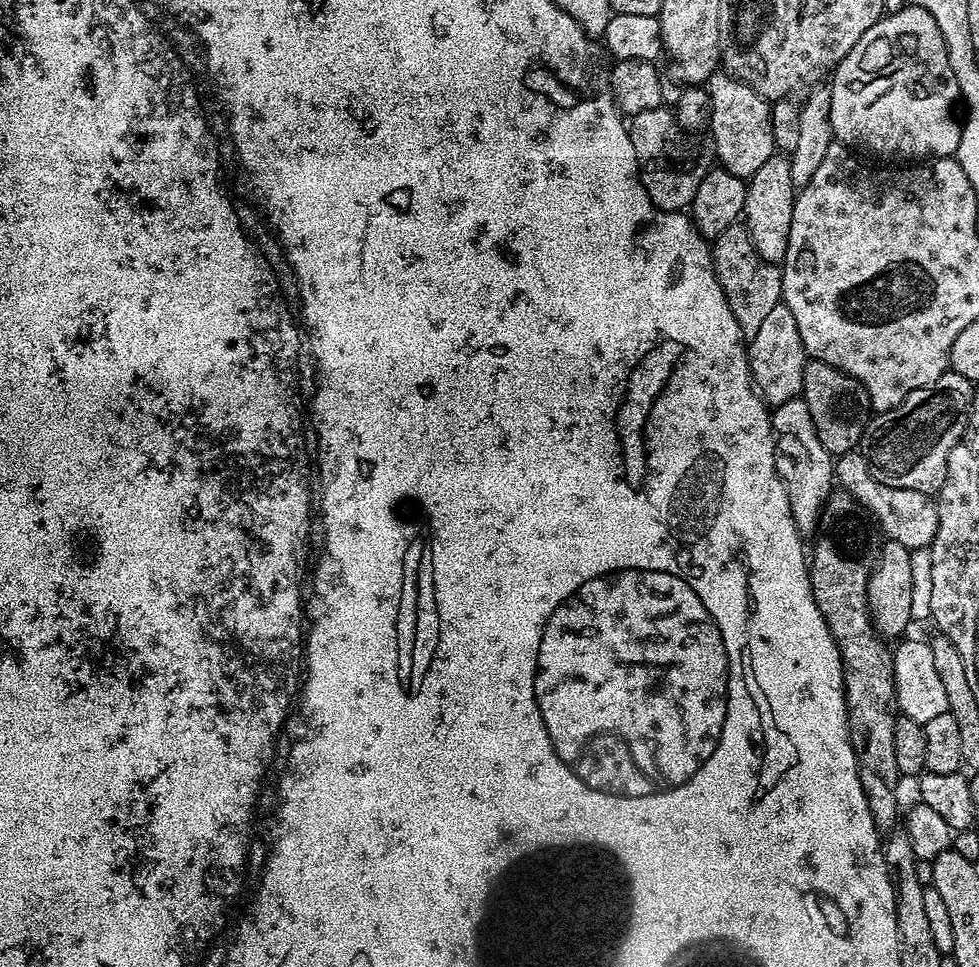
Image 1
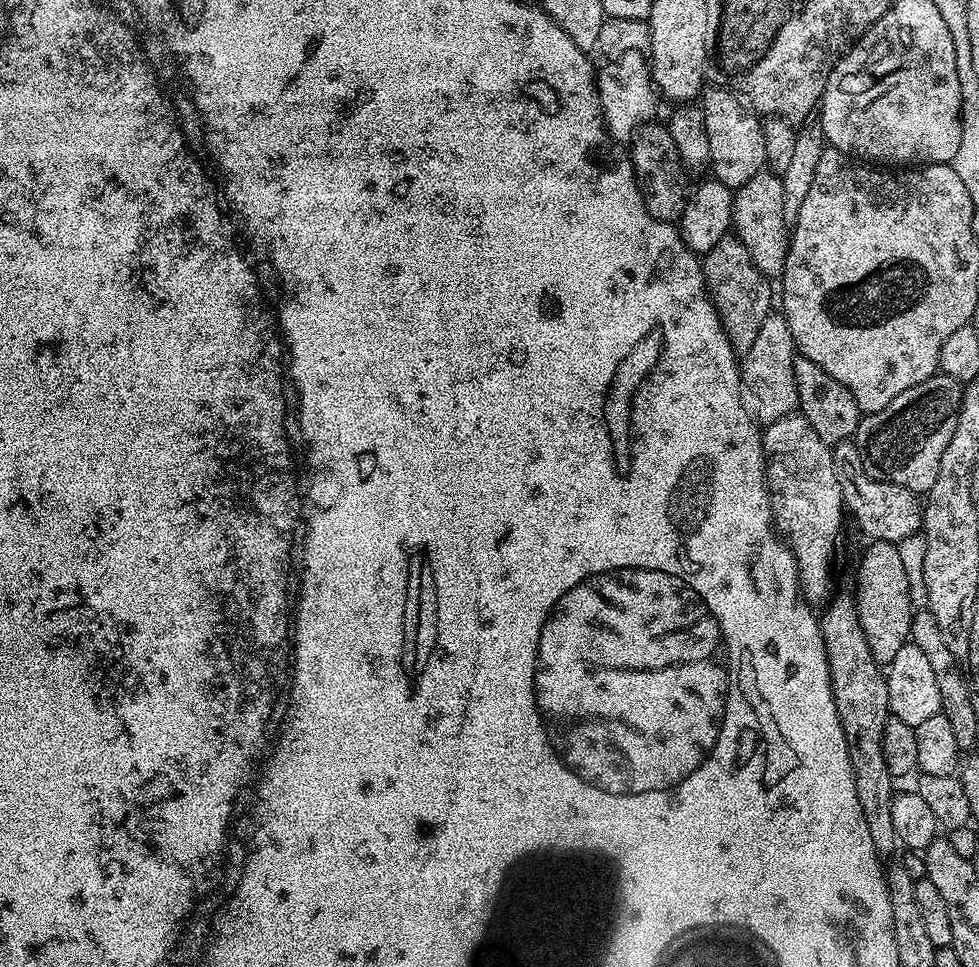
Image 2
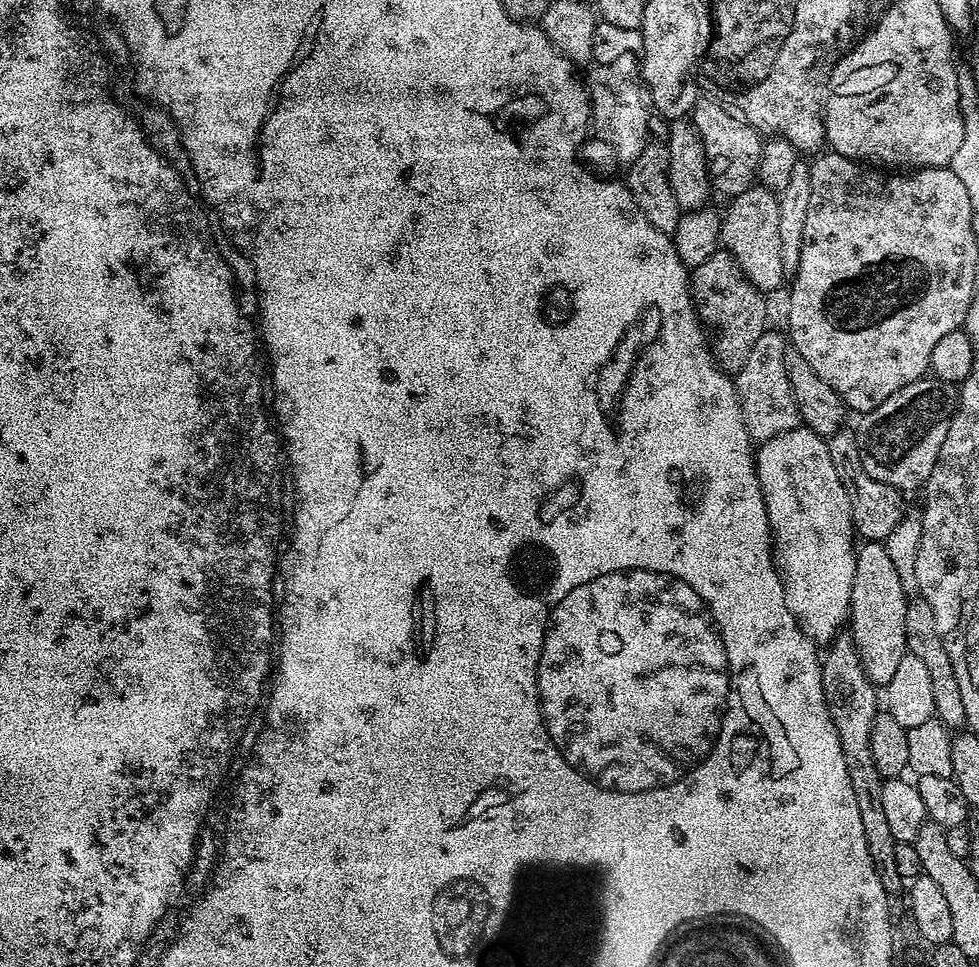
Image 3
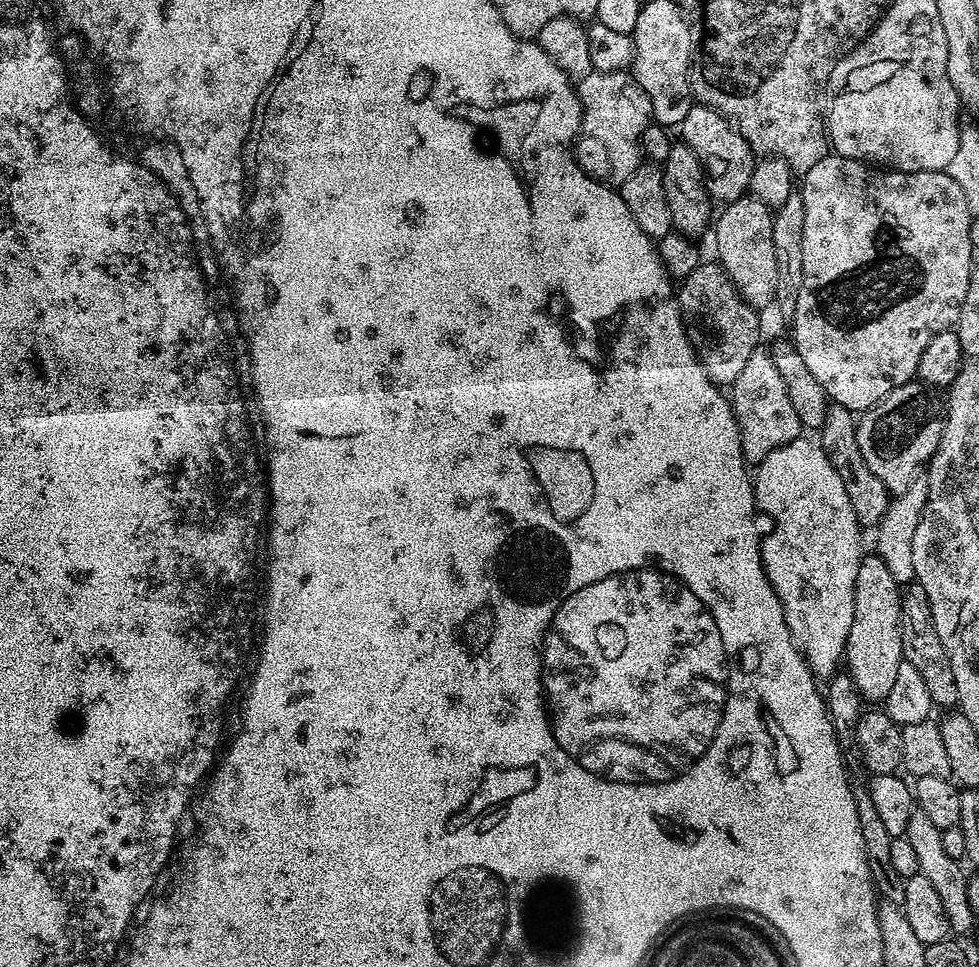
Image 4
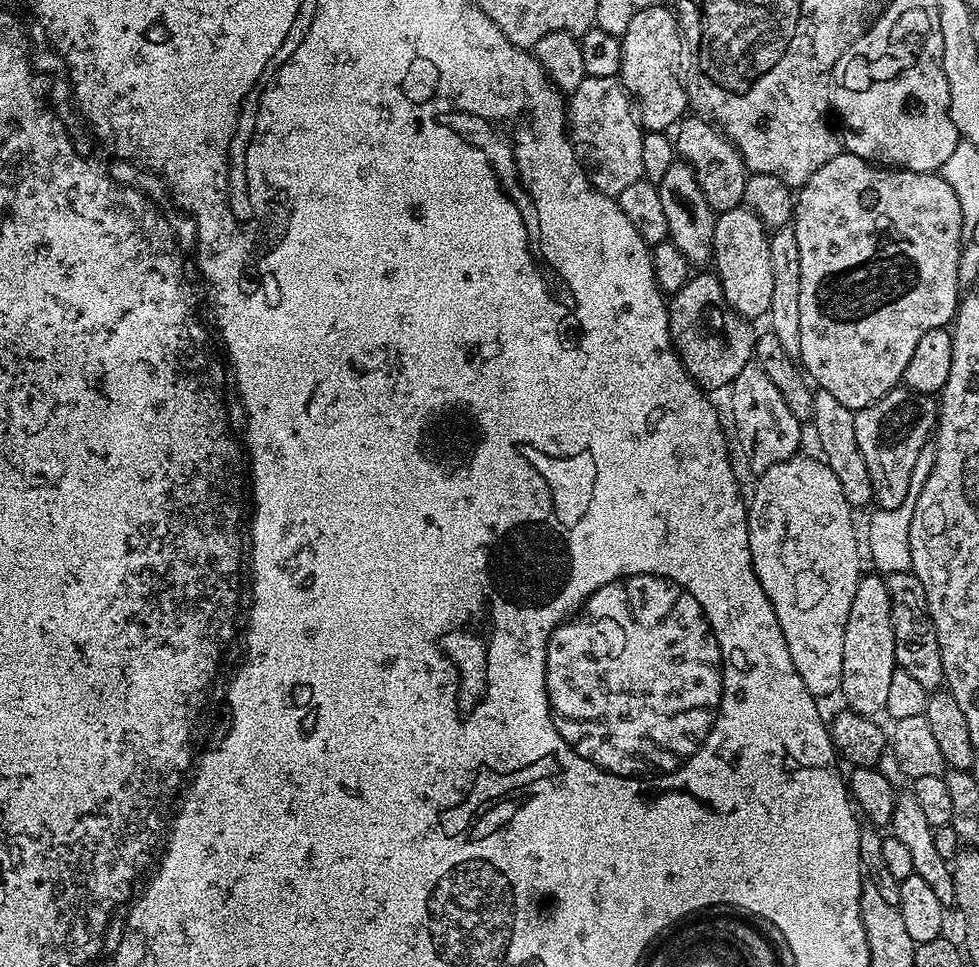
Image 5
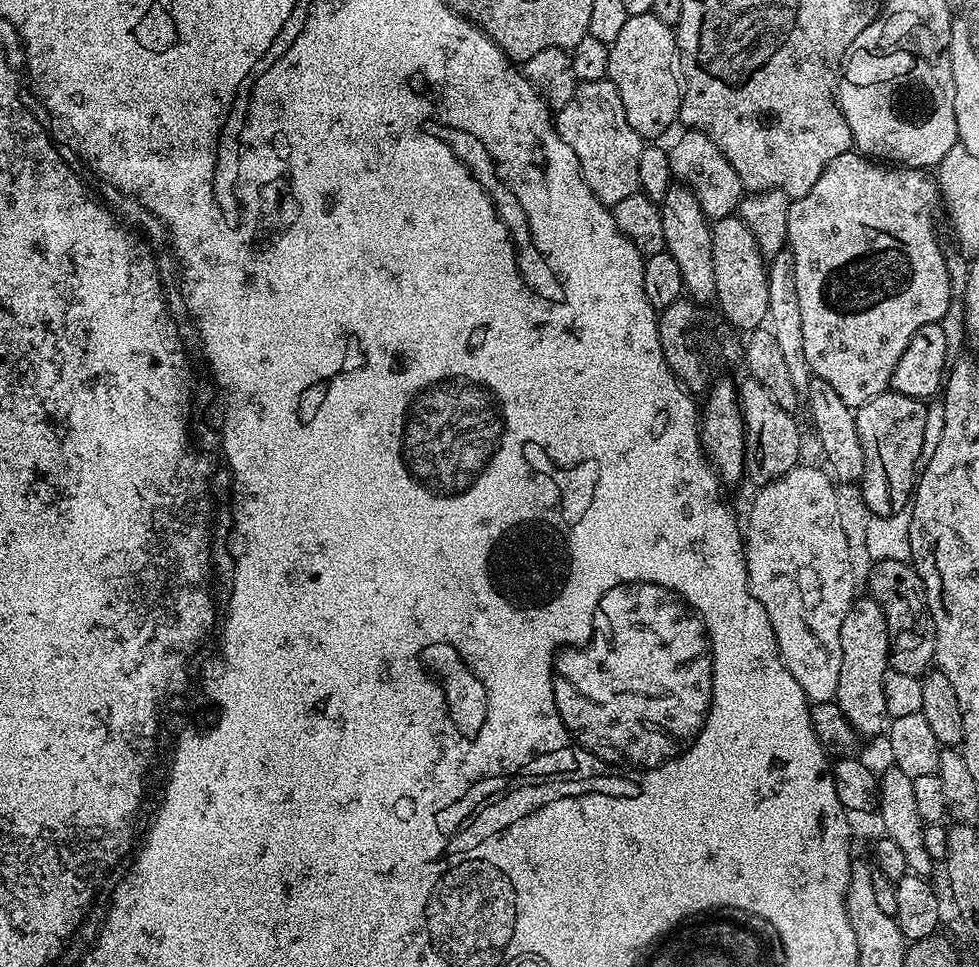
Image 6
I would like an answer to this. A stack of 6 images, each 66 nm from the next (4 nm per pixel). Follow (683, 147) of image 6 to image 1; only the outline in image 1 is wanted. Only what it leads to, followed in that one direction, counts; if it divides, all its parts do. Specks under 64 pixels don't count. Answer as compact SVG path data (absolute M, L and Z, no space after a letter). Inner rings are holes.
M718 70L706 85L710 94L710 132L712 128L712 140L716 143L716 156L719 167L730 170L738 178L747 181L748 177L766 162L777 151L776 143L772 137L770 126L770 114L772 109L769 101L759 96L749 86L737 80L735 76Z

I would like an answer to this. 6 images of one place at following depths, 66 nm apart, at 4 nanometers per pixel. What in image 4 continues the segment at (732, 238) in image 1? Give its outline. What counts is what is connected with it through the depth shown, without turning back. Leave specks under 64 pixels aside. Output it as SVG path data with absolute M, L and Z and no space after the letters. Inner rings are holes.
M702 262L691 274L686 274L686 278L679 281L676 303L684 317L688 340L706 374L717 386L731 386L746 367L750 354L758 351L761 313L741 298L719 262Z

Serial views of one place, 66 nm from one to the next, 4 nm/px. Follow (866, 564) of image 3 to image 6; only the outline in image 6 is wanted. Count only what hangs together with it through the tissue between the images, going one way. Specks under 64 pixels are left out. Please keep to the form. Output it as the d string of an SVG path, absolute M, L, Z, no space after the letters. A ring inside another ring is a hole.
M871 595L852 601L840 631L842 638L842 674L838 674L838 690L834 703L840 707L850 726L861 737L876 736L885 731L889 719L884 694L884 675L890 671L888 650L890 633L882 606Z

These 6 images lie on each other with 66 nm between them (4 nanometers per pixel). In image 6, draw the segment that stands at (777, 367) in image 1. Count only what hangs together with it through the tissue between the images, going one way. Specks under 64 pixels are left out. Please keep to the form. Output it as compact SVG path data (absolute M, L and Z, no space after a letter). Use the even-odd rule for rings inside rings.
M751 378L739 381L738 395L740 397L740 408L744 412L744 466L747 479L752 479L756 486L763 486L776 480L782 474L786 474L797 464L801 463L800 456L800 428L796 425L796 416L793 413L782 410L778 402L762 386L762 382Z

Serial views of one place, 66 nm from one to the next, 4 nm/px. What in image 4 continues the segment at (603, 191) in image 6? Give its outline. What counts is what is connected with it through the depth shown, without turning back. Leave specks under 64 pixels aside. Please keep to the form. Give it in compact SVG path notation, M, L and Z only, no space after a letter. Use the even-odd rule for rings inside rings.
M627 71L598 72L586 74L578 81L580 105L584 111L583 131L589 132L604 147L608 155L608 164L612 167L613 181L630 178L636 167L642 162L640 136L650 122L652 104L648 95L642 91Z

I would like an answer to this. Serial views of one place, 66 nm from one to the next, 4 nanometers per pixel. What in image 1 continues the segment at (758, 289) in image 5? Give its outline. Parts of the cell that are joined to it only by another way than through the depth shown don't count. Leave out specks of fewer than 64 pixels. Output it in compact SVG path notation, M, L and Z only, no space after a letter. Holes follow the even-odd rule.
M774 154L754 170L746 183L748 193L742 213L742 223L748 229L754 242L754 250L766 262L779 265L786 254L786 246L790 242L790 218L794 218L794 202L797 188L790 178L791 159L784 154Z

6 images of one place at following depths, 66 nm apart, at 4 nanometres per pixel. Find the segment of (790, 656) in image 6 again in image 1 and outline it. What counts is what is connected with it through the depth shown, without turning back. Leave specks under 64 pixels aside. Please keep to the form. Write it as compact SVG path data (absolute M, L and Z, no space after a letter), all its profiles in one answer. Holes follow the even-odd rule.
M802 398L782 402L771 409L772 430L776 433L776 469L786 486L790 510L801 534L815 533L824 503L834 490L834 458L818 442L814 418Z

